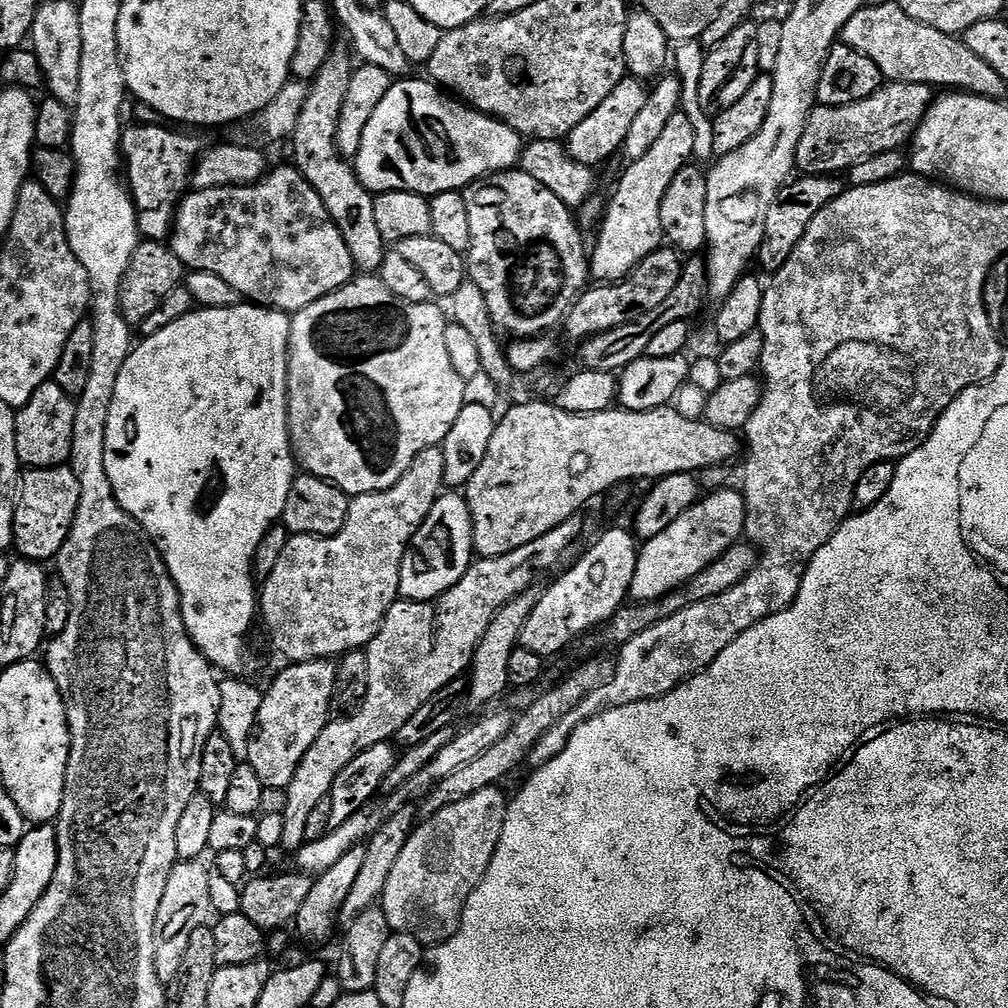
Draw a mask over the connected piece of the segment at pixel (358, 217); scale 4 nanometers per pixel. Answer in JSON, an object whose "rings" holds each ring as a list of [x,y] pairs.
{"rings":[[[333,51],[326,66],[322,66],[315,80],[311,81],[302,114],[298,114],[298,126],[290,137],[290,145],[292,144],[292,152],[296,155],[295,167],[308,179],[310,186],[318,190],[330,218],[338,226],[350,250],[350,258],[354,258],[357,269],[364,274],[376,274],[382,266],[386,242],[378,231],[378,221],[374,219],[374,196],[357,178],[355,167],[340,153],[336,145],[338,118],[342,114],[342,102],[346,102],[346,90],[350,90],[350,78],[354,71],[353,57],[347,51],[340,51]]]}

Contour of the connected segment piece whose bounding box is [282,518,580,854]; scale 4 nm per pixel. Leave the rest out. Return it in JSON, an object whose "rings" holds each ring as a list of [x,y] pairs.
{"rings":[[[573,518],[562,522],[553,532],[542,534],[542,538],[534,538],[534,542],[530,542],[526,546],[518,546],[518,550],[510,550],[510,554],[477,559],[468,567],[468,573],[453,588],[440,595],[437,600],[400,598],[390,606],[390,610],[384,615],[384,621],[378,634],[369,642],[366,649],[370,662],[370,678],[368,679],[368,689],[359,708],[351,714],[329,719],[322,734],[318,734],[314,746],[310,746],[310,750],[306,750],[306,758],[302,758],[294,778],[288,787],[283,789],[283,851],[295,854],[303,847],[306,843],[304,835],[308,817],[318,807],[318,802],[321,802],[322,798],[332,795],[334,778],[338,778],[338,774],[342,774],[342,770],[346,770],[346,766],[350,766],[350,762],[354,762],[354,758],[358,758],[358,754],[362,754],[362,750],[370,750],[370,746],[389,743],[395,737],[396,732],[402,730],[402,726],[406,726],[408,719],[421,708],[422,702],[430,702],[430,698],[434,698],[434,694],[438,694],[438,690],[445,688],[452,680],[461,679],[471,669],[472,656],[476,652],[476,647],[480,645],[480,639],[486,634],[492,619],[512,599],[521,596],[527,588],[533,587],[539,576],[544,576],[547,572],[552,571],[555,573],[561,567],[559,564],[563,562],[564,555],[571,550],[572,543],[580,536],[578,521],[579,519]]]}

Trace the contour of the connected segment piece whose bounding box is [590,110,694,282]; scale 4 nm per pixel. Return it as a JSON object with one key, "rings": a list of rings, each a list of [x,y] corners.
{"rings":[[[679,110],[670,118],[659,135],[658,142],[650,147],[642,158],[631,161],[620,176],[612,201],[606,204],[599,221],[600,233],[596,236],[596,248],[590,252],[590,276],[596,282],[624,280],[664,240],[662,230],[662,198],[674,182],[678,170],[689,167],[694,156],[694,131],[690,119]]]}

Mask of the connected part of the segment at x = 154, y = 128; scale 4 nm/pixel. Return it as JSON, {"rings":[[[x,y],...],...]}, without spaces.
{"rings":[[[137,122],[131,128],[123,129],[120,138],[122,168],[126,173],[128,191],[131,192],[132,200],[136,203],[136,217],[140,223],[140,235],[144,240],[161,242],[169,239],[172,222],[176,218],[176,210],[180,206],[180,201],[189,191],[194,165],[199,161],[206,148],[206,144],[203,144],[198,137],[188,133],[191,131],[176,130],[180,132],[171,132],[170,129],[164,127],[168,126],[163,123],[141,124]]]}

